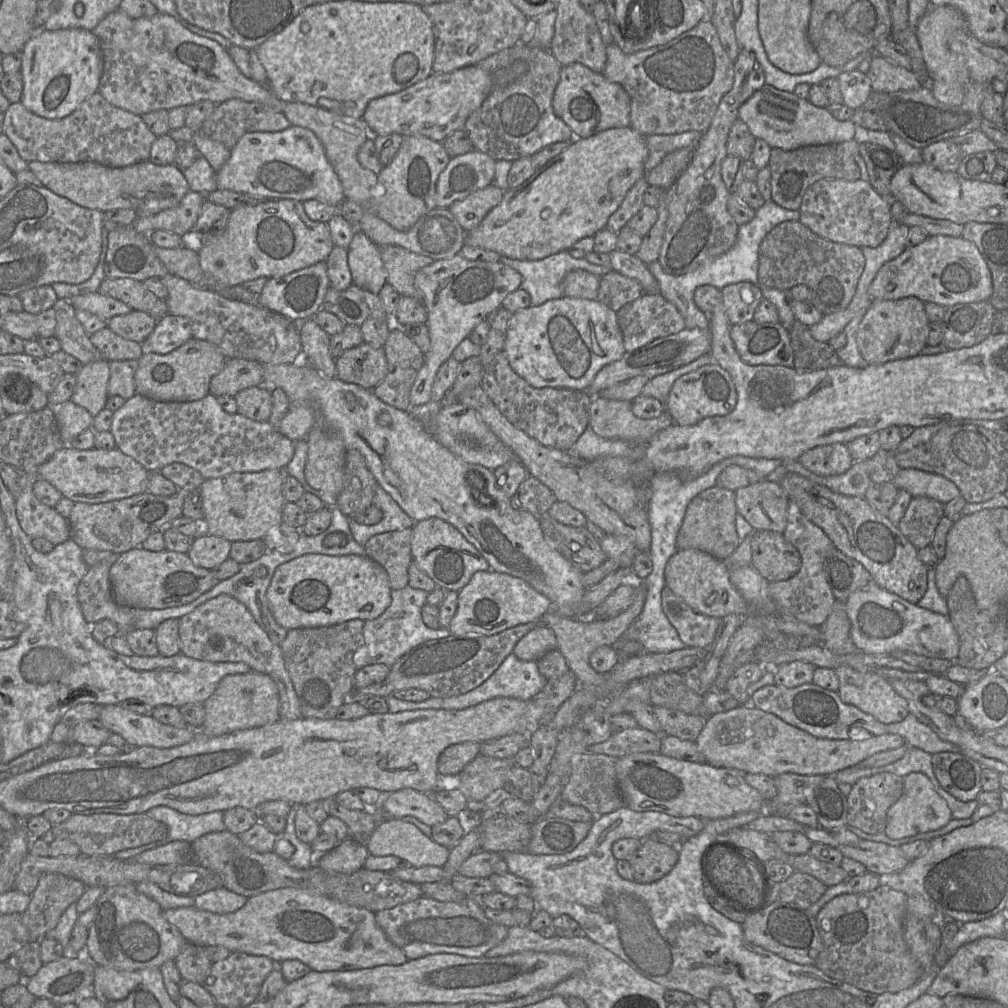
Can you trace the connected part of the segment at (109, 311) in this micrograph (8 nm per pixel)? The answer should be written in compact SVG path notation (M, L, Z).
M101 291L73 296L68 301L76 309L88 311L106 321L133 310L121 300L105 295Z

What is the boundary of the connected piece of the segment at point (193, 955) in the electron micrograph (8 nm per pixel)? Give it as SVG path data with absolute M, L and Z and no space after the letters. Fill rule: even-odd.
M185 943L173 961L183 980L202 985L209 976L212 966L204 947L192 943Z

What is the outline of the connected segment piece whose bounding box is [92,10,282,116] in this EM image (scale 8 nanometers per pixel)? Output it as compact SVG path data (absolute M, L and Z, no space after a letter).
M115 10L92 32L98 38L103 60L98 92L118 108L142 116L203 100L218 104L239 98L282 110L281 100L267 86L245 77L218 42L191 32L171 15L158 12L150 17L131 18Z

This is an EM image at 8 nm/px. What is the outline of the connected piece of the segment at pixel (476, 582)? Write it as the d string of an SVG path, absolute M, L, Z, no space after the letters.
M494 570L477 571L472 575L469 582L458 591L457 611L448 626L448 630L453 635L478 634L489 636L519 624L540 622L541 617L550 610L552 610L551 601L524 580Z

